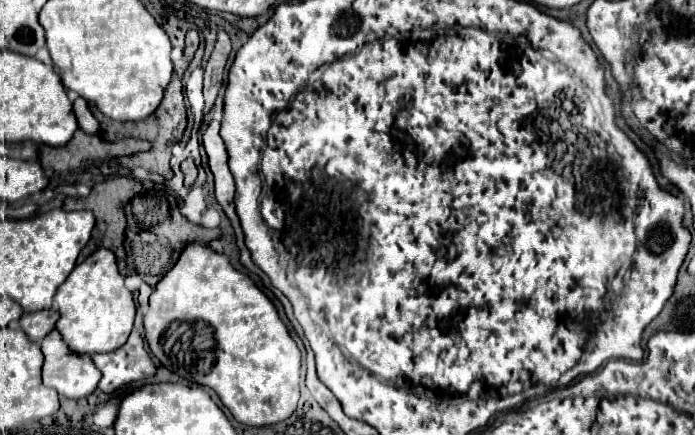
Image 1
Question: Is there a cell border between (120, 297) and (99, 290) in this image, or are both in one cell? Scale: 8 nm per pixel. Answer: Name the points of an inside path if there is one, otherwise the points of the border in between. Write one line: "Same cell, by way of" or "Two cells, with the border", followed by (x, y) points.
Same cell, by way of (109, 295)

